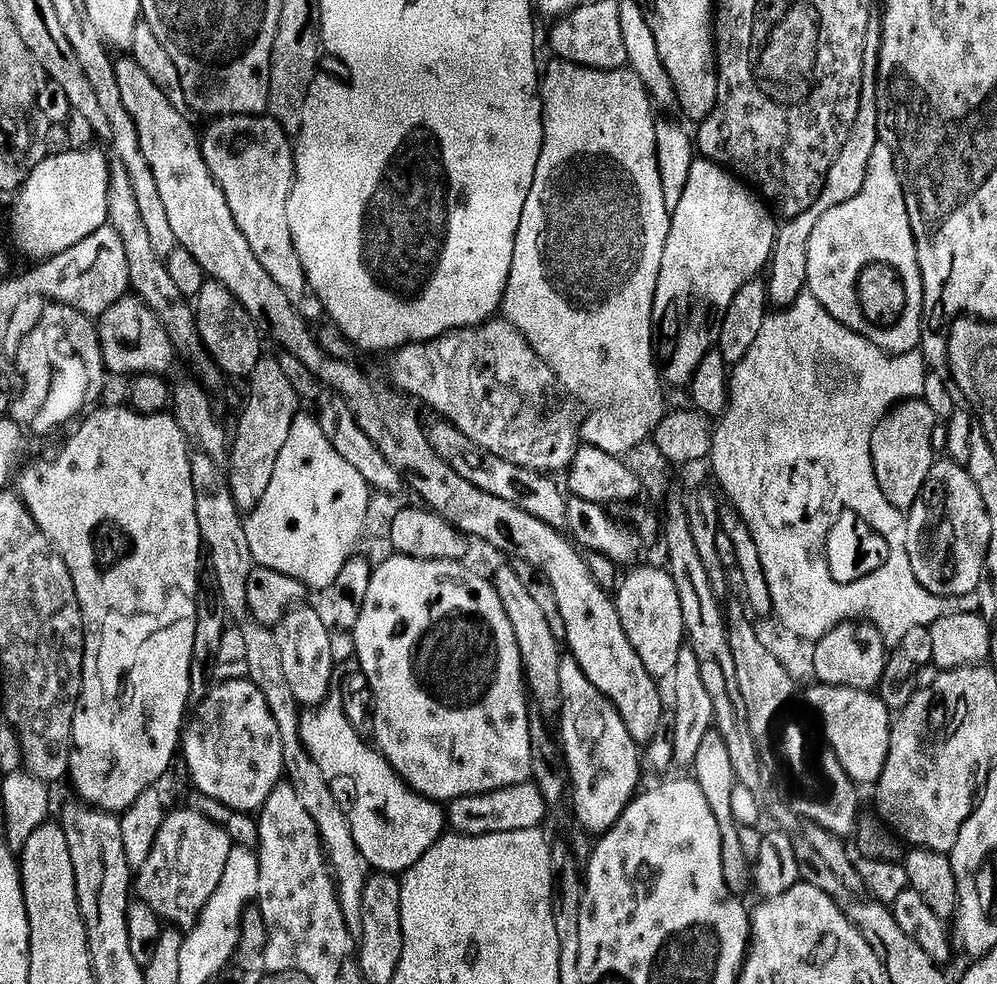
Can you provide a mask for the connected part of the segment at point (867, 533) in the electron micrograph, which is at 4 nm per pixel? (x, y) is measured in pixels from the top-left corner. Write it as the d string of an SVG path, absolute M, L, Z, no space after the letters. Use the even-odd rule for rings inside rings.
M807 290L790 307L773 311L764 319L762 330L758 330L758 338L754 338L754 346L750 346L746 358L742 358L731 369L728 406L719 417L712 433L710 472L714 480L716 476L721 490L732 499L729 500L731 507L743 516L754 542L758 542L758 555L762 557L762 570L766 570L766 586L770 586L775 619L780 619L781 626L786 631L793 632L800 640L815 642L840 624L867 622L875 626L885 645L895 646L899 640L906 638L909 630L925 627L925 591L918 578L914 578L914 570L910 570L910 554L906 550L906 516L901 509L886 502L886 494L882 494L878 486L878 478L872 465L872 431L876 429L876 423L887 416L897 404L903 404L905 400L921 399L929 374L924 355L918 350L901 356L883 352L862 334L842 326L842 322L835 320L824 309L822 302L818 302L818 298L814 298L814 294Z

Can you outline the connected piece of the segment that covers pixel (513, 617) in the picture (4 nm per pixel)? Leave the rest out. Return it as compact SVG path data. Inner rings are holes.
M515 567L498 569L493 576L490 576L490 583L496 588L502 606L505 607L506 617L509 618L510 626L514 630L514 638L518 642L518 654L524 667L527 691L535 707L537 704L546 715L555 717L560 710L558 666L562 655L561 641L554 638L554 633L550 631L541 608L535 604L533 596L526 591L526 586L522 586L522 581L518 579Z

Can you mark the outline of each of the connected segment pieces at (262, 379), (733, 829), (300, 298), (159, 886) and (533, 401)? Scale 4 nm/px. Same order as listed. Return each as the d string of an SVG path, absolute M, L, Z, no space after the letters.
M262 358L258 366L254 366L247 384L248 401L240 412L236 436L234 432L226 456L228 489L236 503L237 512L241 514L251 514L258 502L262 502L270 486L270 478L274 476L274 462L278 462L278 454L282 454L282 446L286 446L286 438L290 438L290 426L298 414L294 387L275 358Z
M714 730L704 733L702 746L698 746L698 758L694 765L694 779L696 785L706 794L706 803L710 805L710 811L718 822L718 830L722 834L722 878L726 878L726 886L731 890L732 895L737 898L744 898L744 895L754 888L754 864L746 858L738 839L740 825L734 818L734 810L730 806L732 795L737 786L734 765L730 763L730 750L722 739L722 734Z
M268 114L222 116L209 124L212 125L202 132L204 161L230 206L230 214L234 214L234 222L238 222L238 230L246 234L254 258L258 258L266 274L282 286L286 298L290 298L302 319L323 321L326 316L324 307L308 286L290 234L288 195L296 175L293 141L283 126Z
M191 810L169 811L158 830L158 838L154 838L154 850L150 850L150 858L146 858L146 862L135 873L135 895L140 902L148 903L161 921L181 930L191 930L200 919L200 912L214 894L214 890L218 890L218 882L222 882L222 870L226 870L226 858L233 847L226 828L216 825L202 814Z
M493 318L477 324L475 328L441 332L431 339L395 349L387 360L387 379L391 387L413 401L421 400L426 407L433 408L437 417L462 430L462 434L466 434L466 438L470 438L470 442L482 450L520 468L545 474L563 473L576 457L578 432L574 424L572 428L572 420L564 409L565 397L556 376L550 366L542 362L540 355L524 341L520 331L507 320Z

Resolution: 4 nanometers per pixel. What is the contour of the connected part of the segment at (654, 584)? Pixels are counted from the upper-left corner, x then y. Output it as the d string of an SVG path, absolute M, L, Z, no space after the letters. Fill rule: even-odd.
M663 567L631 569L628 577L621 579L614 599L616 609L630 638L630 646L642 658L642 666L653 678L671 677L678 666L678 654L686 646L684 623L682 622L682 602L678 602L678 590L674 590L674 578Z

